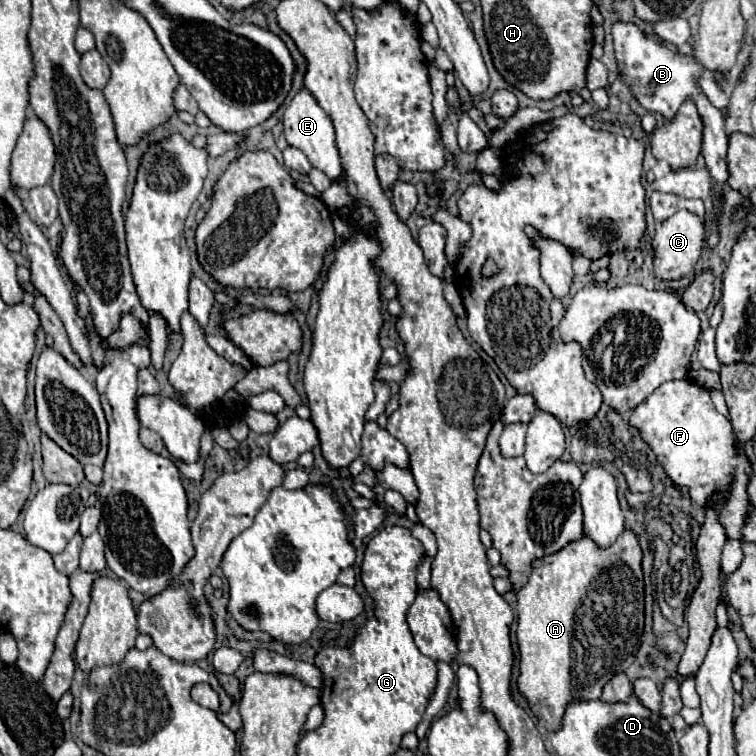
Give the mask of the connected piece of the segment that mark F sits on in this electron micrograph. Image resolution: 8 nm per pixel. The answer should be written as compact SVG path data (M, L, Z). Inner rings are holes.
M687 378L665 382L633 410L629 424L639 430L639 436L649 444L673 484L689 488L695 504L701 508L707 506L707 498L713 490L731 492L729 502L721 508L719 520L727 530L727 538L741 538L741 526L749 510L749 462L743 452L737 452L731 422L715 410L707 390Z

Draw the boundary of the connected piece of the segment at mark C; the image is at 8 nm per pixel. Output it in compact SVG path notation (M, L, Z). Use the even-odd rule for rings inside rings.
M679 210L677 214L673 214L665 222L661 222L661 226L657 228L655 238L653 238L657 276L671 280L671 278L681 278L681 276L693 272L693 268L701 256L701 250L703 250L705 232L707 230L705 230L703 220L689 210Z

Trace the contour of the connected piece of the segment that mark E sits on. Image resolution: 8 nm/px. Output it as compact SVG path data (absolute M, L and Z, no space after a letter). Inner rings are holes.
M301 88L289 108L285 108L283 114L283 124L285 124L285 138L291 146L299 148L311 162L311 166L323 170L331 180L341 176L341 160L339 160L339 150L335 146L335 130L333 130L333 122L329 120L329 114L317 104L317 100L313 98L313 94L307 88Z

